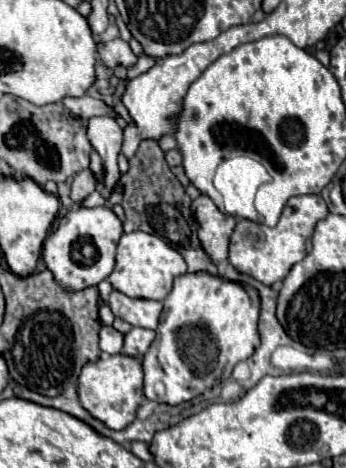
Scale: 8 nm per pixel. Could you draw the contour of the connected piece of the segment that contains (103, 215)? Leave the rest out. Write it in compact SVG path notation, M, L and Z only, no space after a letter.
M79 207L71 209L61 221L55 233L43 243L43 259L47 269L53 271L55 281L69 291L81 291L93 287L111 275L115 267L115 247L123 233L121 219L109 207Z

